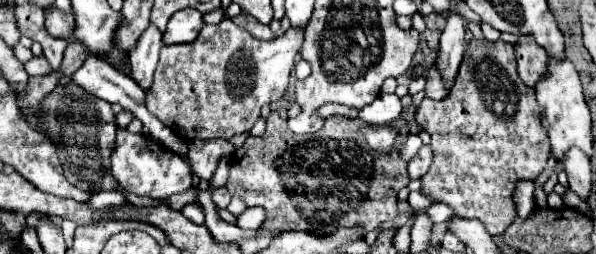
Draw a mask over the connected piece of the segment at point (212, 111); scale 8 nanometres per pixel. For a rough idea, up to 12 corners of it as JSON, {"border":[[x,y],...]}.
{"border":[[228,18],[162,46],[146,108],[184,142],[250,132],[304,34]]}

